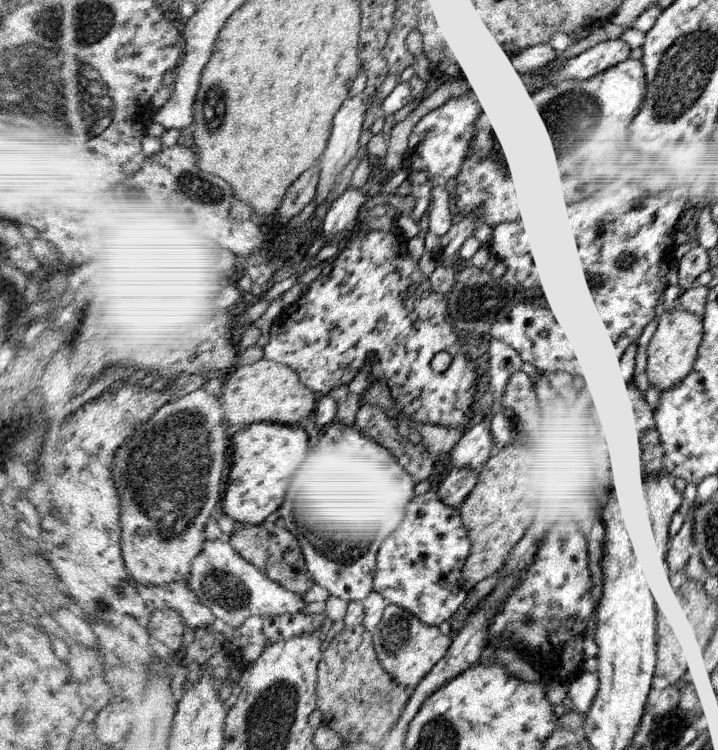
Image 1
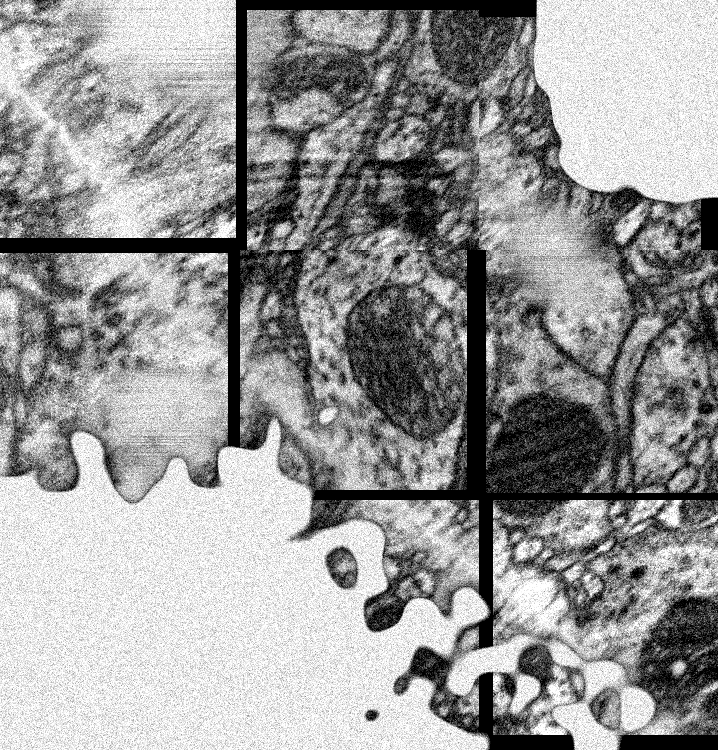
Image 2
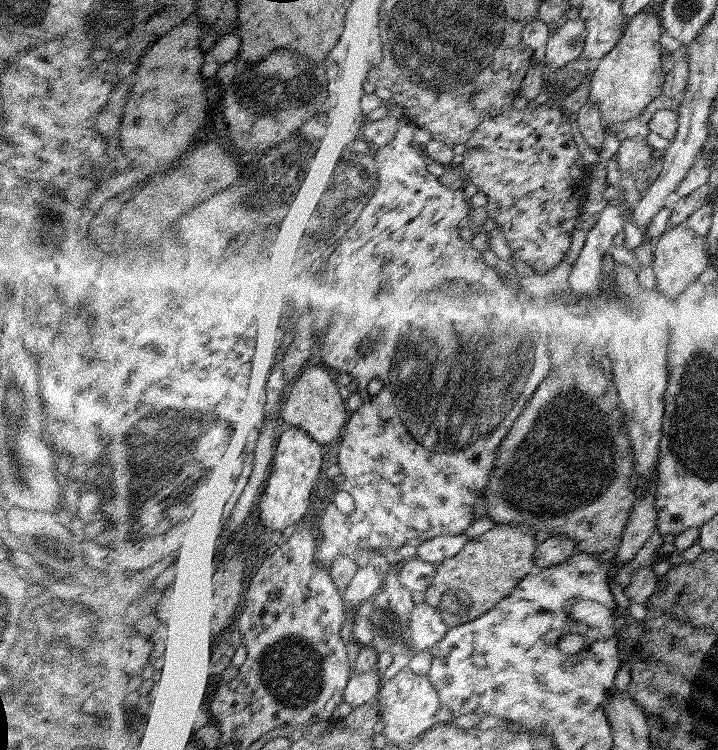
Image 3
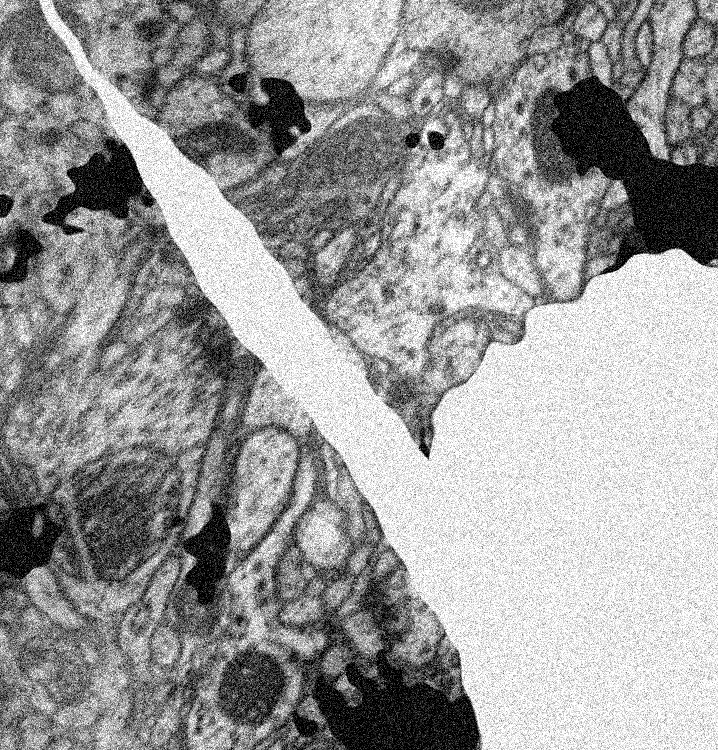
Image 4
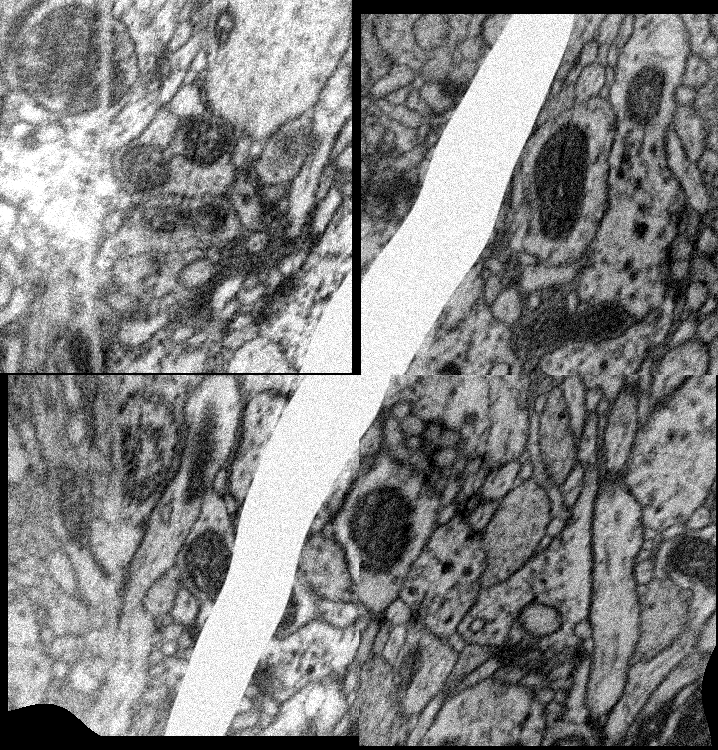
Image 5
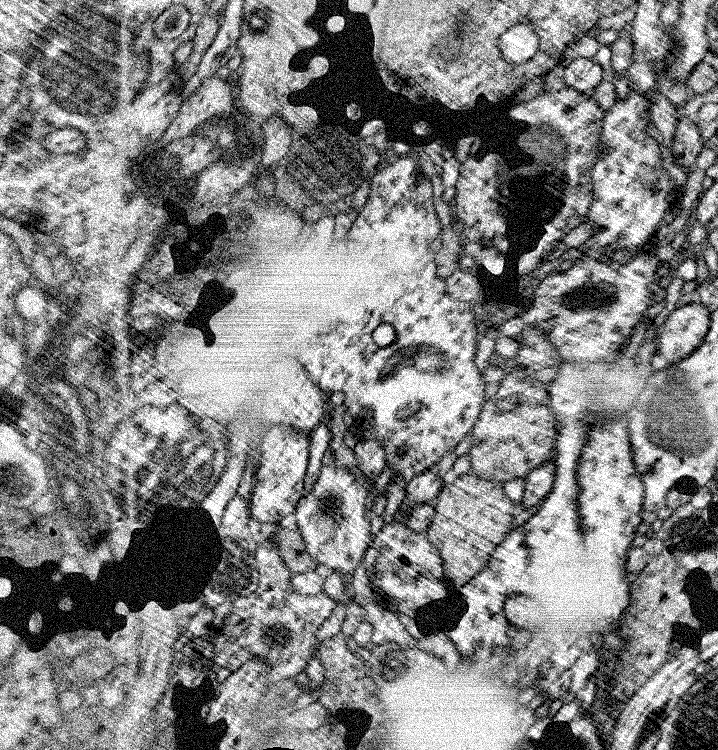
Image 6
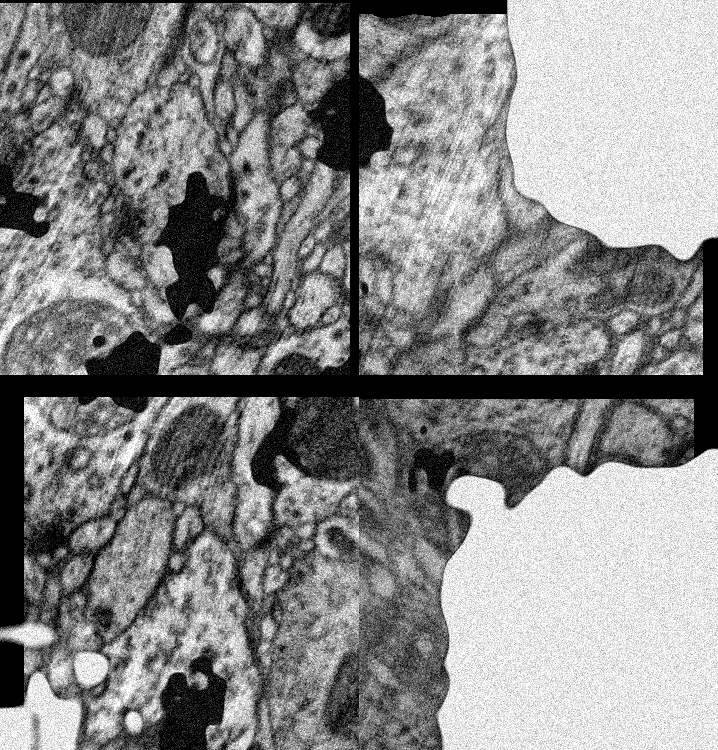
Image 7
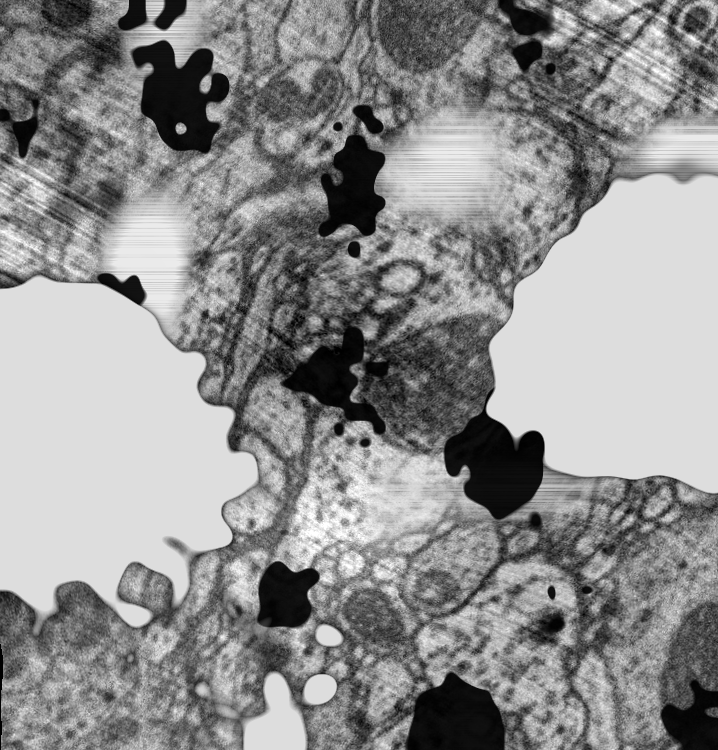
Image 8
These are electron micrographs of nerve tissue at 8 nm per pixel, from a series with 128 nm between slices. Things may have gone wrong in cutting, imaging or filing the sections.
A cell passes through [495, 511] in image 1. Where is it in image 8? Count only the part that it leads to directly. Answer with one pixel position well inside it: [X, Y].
[446, 574]

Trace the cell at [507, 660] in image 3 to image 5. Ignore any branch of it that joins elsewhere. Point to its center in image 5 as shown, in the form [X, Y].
[560, 576]

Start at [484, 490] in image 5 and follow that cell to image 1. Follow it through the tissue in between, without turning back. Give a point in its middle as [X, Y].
[477, 445]

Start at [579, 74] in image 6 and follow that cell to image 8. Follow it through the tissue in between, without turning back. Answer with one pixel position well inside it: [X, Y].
[559, 26]

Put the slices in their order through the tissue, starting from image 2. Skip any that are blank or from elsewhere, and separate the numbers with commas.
2, 8, 3, 7, 4, 6, 5, 1

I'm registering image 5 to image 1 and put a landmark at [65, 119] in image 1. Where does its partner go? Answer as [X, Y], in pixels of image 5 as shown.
[96, 87]

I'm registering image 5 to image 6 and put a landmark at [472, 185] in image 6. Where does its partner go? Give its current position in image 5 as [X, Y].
[513, 203]

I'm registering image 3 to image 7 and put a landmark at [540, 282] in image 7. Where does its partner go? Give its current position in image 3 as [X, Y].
[163, 239]

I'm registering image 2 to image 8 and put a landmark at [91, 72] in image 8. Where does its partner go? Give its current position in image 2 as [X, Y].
[82, 54]

